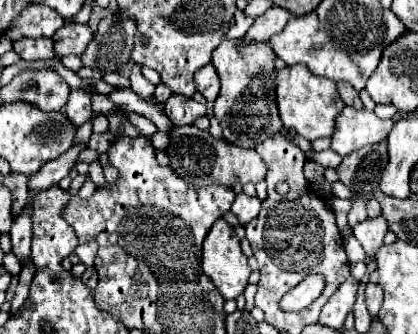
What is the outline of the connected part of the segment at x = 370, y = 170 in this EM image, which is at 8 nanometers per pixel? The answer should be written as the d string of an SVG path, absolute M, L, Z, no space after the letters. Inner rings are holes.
M381 141L375 145L365 145L363 149L345 155L341 165L337 167L337 173L339 173L339 179L355 195L371 193L379 185L381 173L385 171L387 161L389 161L387 141Z

